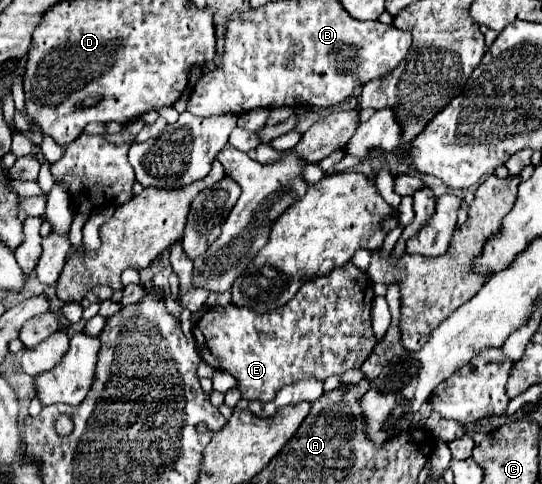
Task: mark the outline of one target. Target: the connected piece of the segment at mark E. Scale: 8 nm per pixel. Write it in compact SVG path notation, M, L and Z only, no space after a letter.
M348 262L344 264L344 268L336 268L324 278L308 280L308 284L302 284L288 304L266 314L254 314L250 308L238 308L232 304L214 306L206 310L204 316L196 322L194 338L198 342L198 352L206 364L216 370L224 370L236 378L236 386L240 388L242 398L250 402L272 402L276 394L288 384L296 384L306 378L316 378L324 382L334 374L356 368L358 362L362 364L376 344L370 320L372 302L374 292L368 274L360 272L352 262Z

